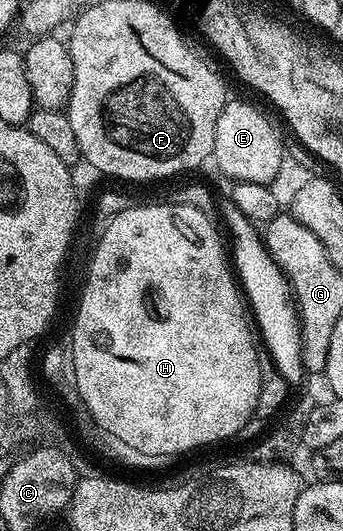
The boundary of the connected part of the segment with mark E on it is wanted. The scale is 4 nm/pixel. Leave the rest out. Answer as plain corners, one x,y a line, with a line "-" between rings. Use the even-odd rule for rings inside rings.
229,100
225,104
218,115
212,157
217,167
229,177
229,182
271,185
285,156
286,150
275,127
250,102

